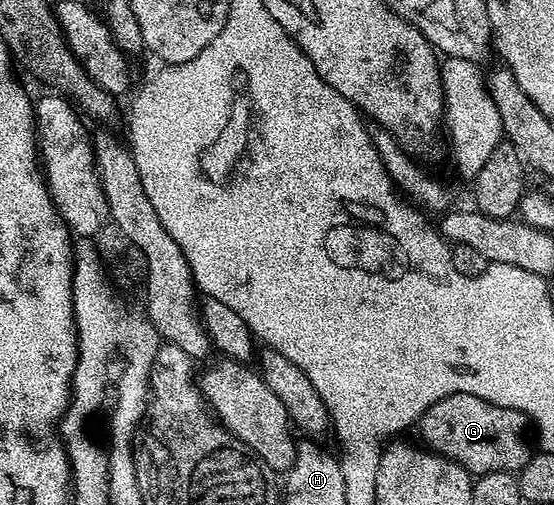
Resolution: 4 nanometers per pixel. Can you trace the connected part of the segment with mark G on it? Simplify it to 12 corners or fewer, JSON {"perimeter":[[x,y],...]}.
{"perimeter":[[467,392],[439,400],[420,441],[474,476],[520,472],[523,412]]}

